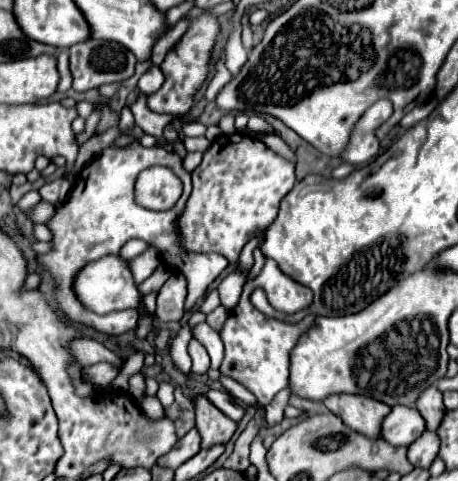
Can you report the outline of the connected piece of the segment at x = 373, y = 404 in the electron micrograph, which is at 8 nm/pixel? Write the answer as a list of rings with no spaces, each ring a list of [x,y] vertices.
[[[331,394],[323,400],[323,404],[333,414],[343,418],[343,422],[351,426],[351,430],[365,434],[369,438],[379,436],[379,426],[383,416],[391,412],[387,404],[357,394]]]

